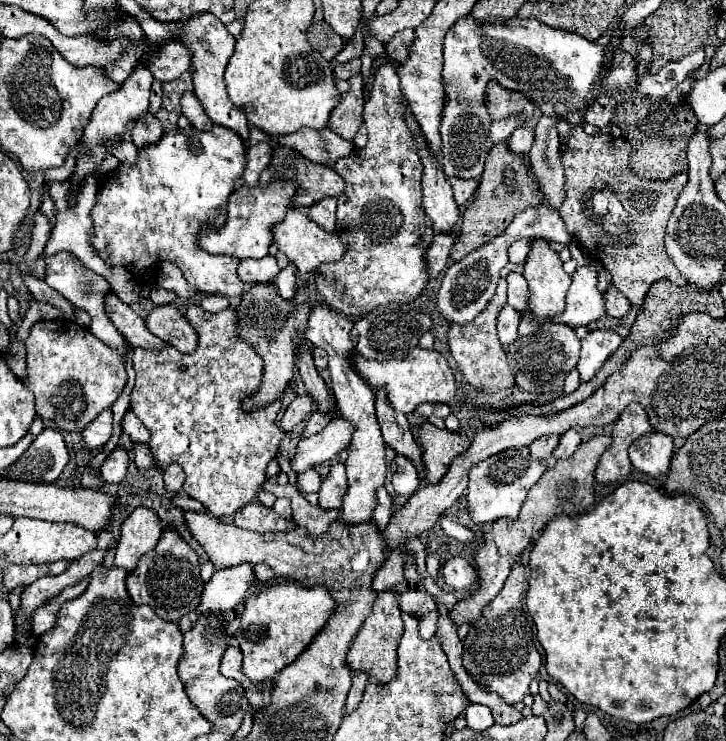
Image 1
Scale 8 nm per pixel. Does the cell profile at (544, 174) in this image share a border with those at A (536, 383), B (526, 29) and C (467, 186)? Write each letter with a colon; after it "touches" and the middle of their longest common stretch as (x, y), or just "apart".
A: apart
B: touches (553, 114)
C: apart

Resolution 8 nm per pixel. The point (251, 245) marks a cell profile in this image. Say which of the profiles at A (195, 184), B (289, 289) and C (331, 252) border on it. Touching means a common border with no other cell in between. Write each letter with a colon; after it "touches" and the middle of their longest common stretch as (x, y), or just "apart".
A: touches (218, 229)
B: apart
C: touches (279, 223)

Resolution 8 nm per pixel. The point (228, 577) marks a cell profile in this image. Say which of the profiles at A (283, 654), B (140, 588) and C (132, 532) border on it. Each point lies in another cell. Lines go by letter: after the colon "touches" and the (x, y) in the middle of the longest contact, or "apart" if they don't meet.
A: touches (247, 595)
B: touches (200, 599)
C: apart

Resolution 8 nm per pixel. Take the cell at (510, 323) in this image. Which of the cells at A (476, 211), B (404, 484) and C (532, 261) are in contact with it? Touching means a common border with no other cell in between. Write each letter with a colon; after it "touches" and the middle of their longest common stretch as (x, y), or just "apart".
A: apart
B: apart
C: touches (518, 326)

